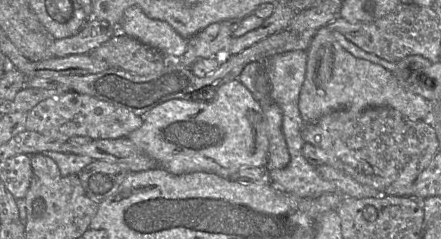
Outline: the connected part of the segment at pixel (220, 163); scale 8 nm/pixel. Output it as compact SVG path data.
M238 79L231 80L219 86L211 101L171 99L155 106L149 110L145 116L143 116L143 124L141 127L130 133L127 137L138 149L154 159L158 163L158 166L166 169L174 175L182 175L192 172L205 172L213 173L224 178L232 178L232 175L234 175L234 173L242 167L266 166L268 159L269 139L267 134L267 122L261 104L254 98L249 89L247 89Z

